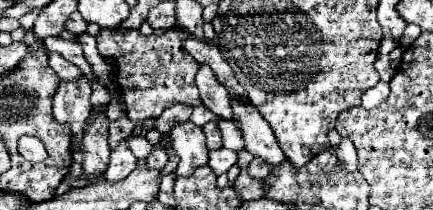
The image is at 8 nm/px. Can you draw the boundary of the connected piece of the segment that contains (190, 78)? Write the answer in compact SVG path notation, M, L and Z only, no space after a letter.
M181 26L169 28L163 36L143 36L139 30L101 30L97 34L97 50L103 58L113 58L117 64L115 82L119 84L121 102L127 108L127 118L143 122L147 118L159 118L171 104L199 106L199 90L195 86L195 74L199 62L185 52L182 39L187 32Z

